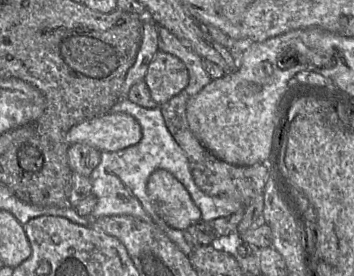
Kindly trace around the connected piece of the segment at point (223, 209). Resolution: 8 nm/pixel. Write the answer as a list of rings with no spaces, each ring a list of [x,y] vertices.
[[[122,98],[109,112],[127,113],[133,116],[141,126],[142,138],[136,145],[126,149],[101,152],[101,161],[90,175],[92,181],[91,193],[97,197],[97,204],[90,215],[92,220],[114,215],[134,216],[162,231],[183,253],[189,256],[194,245],[186,240],[182,230],[171,228],[164,222],[156,213],[148,198],[147,181],[151,173],[157,169],[165,169],[171,172],[184,185],[192,200],[200,209],[202,221],[213,221],[220,217],[226,217],[245,207],[237,200],[229,197],[207,195],[196,185],[191,174],[188,158],[169,132],[161,107],[148,109],[129,101],[127,98]]]

